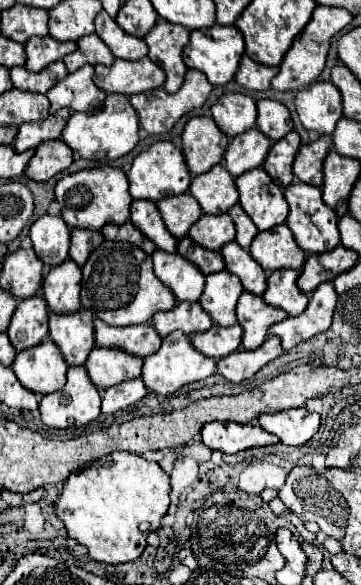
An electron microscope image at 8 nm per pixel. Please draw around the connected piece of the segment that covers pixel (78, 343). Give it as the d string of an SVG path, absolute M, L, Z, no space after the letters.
M81 310L75 314L49 314L49 336L59 346L69 366L85 364L95 346L93 314Z

